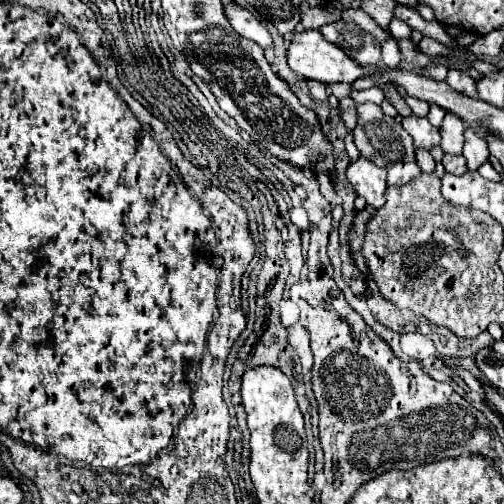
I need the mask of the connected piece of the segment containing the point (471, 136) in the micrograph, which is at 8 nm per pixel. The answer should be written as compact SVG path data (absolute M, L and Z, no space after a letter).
M472 128L464 130L464 150L462 156L468 162L470 170L478 170L480 164L484 164L488 160L488 144L482 136L478 136Z

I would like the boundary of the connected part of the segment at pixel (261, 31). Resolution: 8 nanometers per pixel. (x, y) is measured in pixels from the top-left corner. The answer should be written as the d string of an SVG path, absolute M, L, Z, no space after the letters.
M234 2L226 4L224 8L226 8L226 16L230 18L232 26L236 28L236 32L240 36L250 38L252 42L256 42L262 48L274 48L274 42L272 42L272 36L270 36L268 28L256 16L252 16L248 10L240 8Z

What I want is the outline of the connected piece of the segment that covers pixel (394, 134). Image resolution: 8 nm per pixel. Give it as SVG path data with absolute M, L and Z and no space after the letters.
M372 102L358 106L358 126L354 128L354 142L356 142L362 156L372 160L380 168L386 168L388 186L408 184L414 176L420 174L410 134L402 128L402 124L396 122L396 118L382 114L380 106L376 106Z

